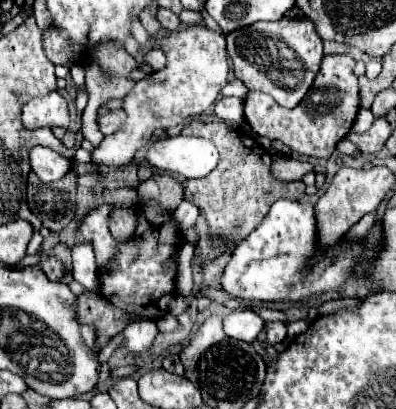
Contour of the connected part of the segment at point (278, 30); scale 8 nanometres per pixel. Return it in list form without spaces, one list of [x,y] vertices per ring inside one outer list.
[[[309,18],[255,22],[227,34],[227,50],[233,60],[235,78],[239,78],[249,90],[259,90],[273,96],[283,108],[295,108],[301,102],[323,60],[323,40]]]

